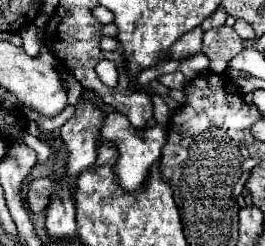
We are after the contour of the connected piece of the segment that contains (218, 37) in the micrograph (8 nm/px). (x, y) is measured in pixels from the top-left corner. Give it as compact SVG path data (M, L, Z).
M221 26L219 30L209 30L203 34L201 52L209 58L209 70L217 74L223 74L227 70L227 62L233 60L241 50L241 38L229 26Z

